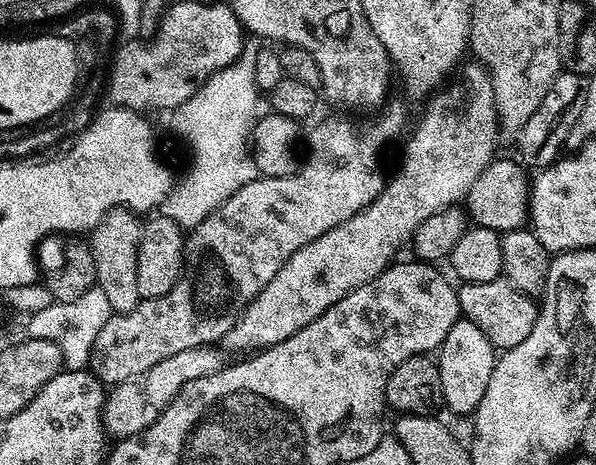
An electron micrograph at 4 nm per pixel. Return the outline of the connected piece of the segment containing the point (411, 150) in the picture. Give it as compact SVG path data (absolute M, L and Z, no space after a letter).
M470 63L462 65L463 76L456 75L455 84L440 87L426 101L427 109L403 148L403 161L392 176L390 173L379 197L321 238L313 238L309 246L301 246L273 282L249 302L239 321L222 338L222 347L228 353L247 354L293 338L297 330L309 326L313 318L321 318L345 294L373 282L396 263L395 255L408 247L425 218L466 201L469 186L496 159L495 143L501 137L491 77L482 64Z

